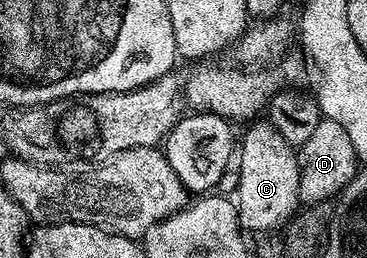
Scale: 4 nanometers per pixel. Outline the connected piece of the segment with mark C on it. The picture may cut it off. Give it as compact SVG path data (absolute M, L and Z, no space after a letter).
M260 120L249 125L248 131L244 134L244 139L238 142L238 160L240 156L240 198L238 197L238 213L240 225L245 231L248 230L272 230L275 226L283 227L297 213L301 205L300 189L298 180L300 179L300 169L296 159L296 150L267 121Z

